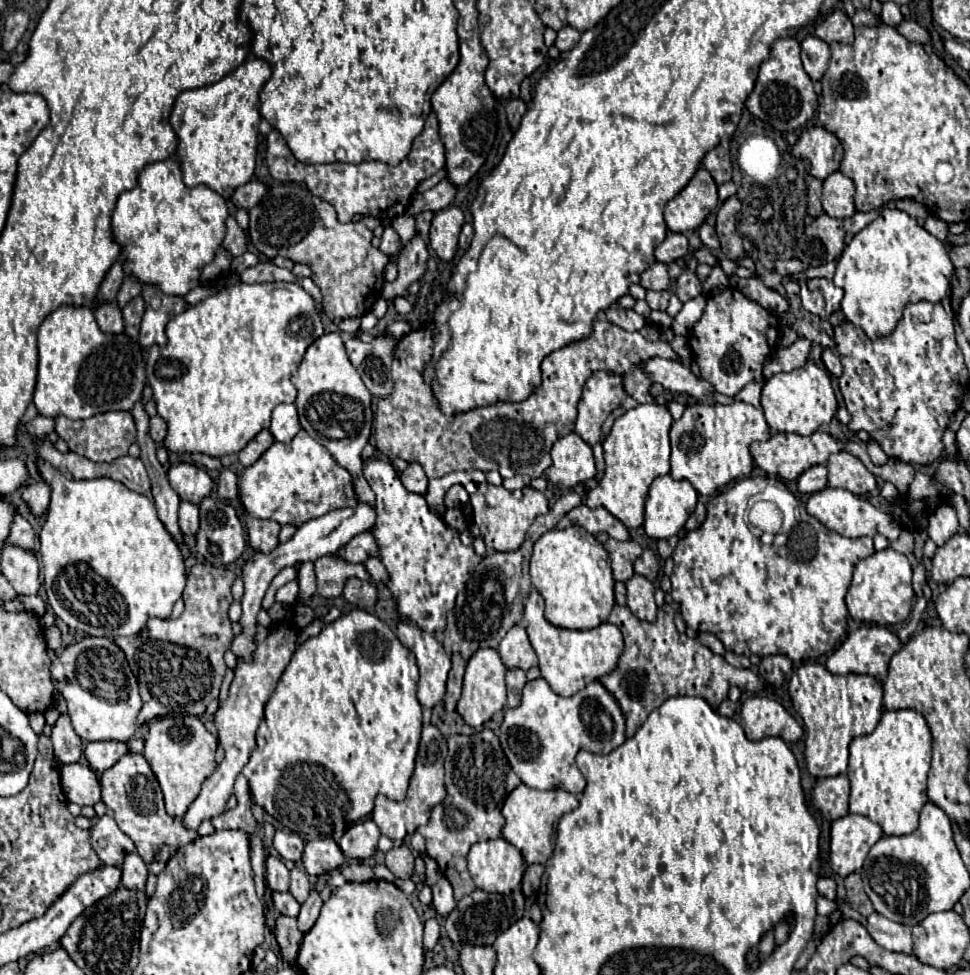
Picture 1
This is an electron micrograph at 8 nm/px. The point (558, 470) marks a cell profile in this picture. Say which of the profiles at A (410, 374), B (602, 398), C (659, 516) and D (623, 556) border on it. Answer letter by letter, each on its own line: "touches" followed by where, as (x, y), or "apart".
A: touches (550, 450)
B: touches (582, 438)
C: apart
D: apart

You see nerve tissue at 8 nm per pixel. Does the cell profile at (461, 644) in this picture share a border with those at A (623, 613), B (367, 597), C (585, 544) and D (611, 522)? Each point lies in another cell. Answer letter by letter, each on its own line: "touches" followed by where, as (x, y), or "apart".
A: apart
B: apart
C: touches (531, 553)
D: touches (567, 513)

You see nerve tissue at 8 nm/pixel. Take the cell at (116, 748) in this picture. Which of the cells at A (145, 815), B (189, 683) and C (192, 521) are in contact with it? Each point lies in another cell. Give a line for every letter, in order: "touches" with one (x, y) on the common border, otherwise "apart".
A: touches (115, 761)
B: apart
C: apart

